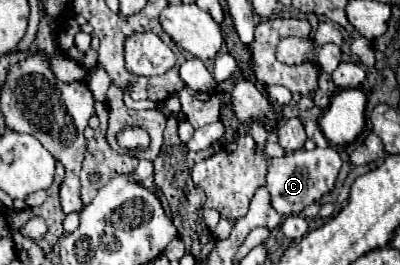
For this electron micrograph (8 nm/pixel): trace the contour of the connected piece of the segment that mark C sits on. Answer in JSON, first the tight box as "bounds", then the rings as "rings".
{"bounds":[266,146,342,216],"rings":[[[332,146],[330,148],[314,148],[312,152],[296,150],[282,158],[270,158],[266,188],[270,190],[274,210],[282,216],[300,214],[308,204],[320,200],[324,194],[328,194],[332,190],[336,176],[340,172],[340,166],[342,166],[340,154]]]}

